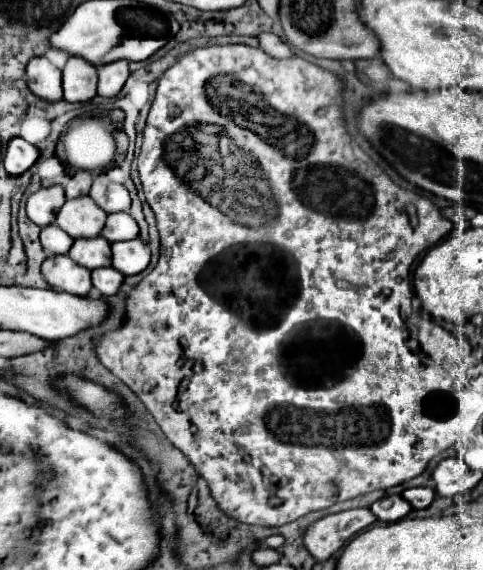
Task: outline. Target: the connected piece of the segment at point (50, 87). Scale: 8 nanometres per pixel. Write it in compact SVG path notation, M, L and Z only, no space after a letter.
M44 56L32 58L28 62L26 84L36 96L48 102L56 102L62 98L62 72Z

